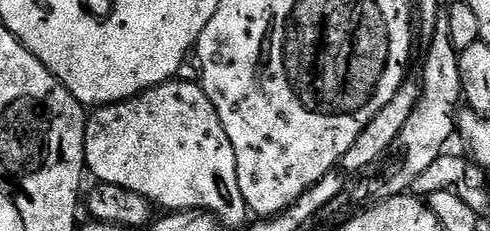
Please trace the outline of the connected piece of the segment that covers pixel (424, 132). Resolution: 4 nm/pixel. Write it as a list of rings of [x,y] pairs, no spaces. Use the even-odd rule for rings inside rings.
[[[443,18],[437,24],[437,33],[428,43],[429,54],[425,58],[425,74],[420,79],[421,96],[413,107],[407,126],[399,130],[399,138],[391,142],[389,152],[382,160],[376,160],[368,170],[353,181],[347,192],[347,201],[353,210],[374,208],[396,196],[406,195],[412,189],[415,178],[431,166],[446,151],[445,143],[454,138],[457,128],[459,105],[462,103],[461,79],[459,78],[459,54],[449,37],[449,22]],[[401,152],[401,156],[393,156]]]

